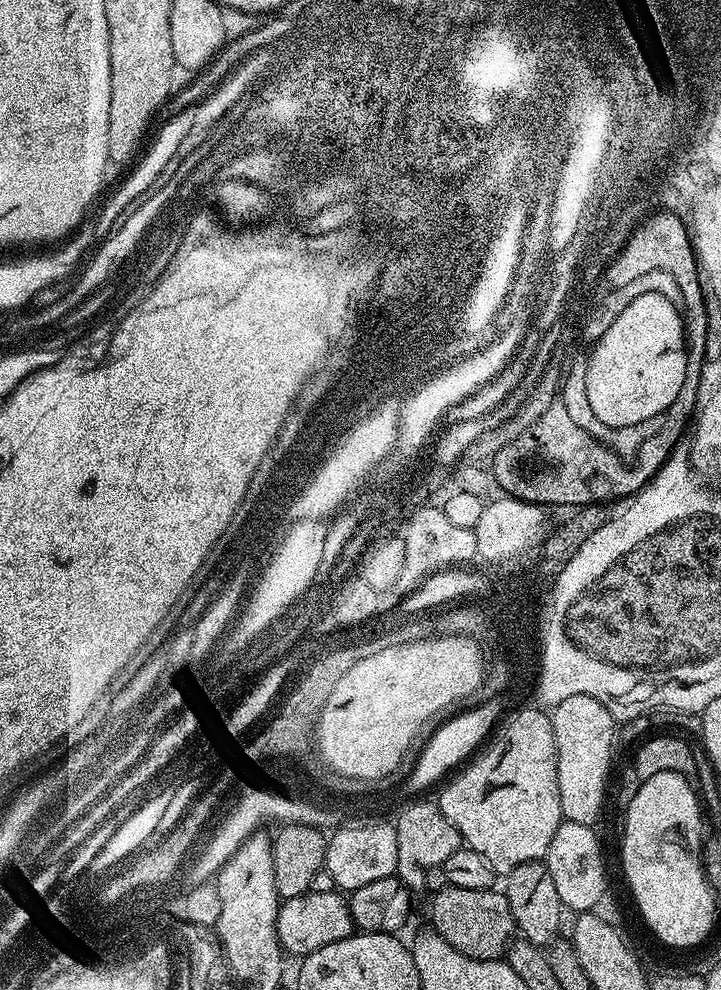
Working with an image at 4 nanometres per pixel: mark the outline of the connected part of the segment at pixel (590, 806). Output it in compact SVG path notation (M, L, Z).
M574 694L558 702L550 715L556 743L560 815L570 822L595 825L604 808L608 771L612 768L612 743L618 740L617 721L598 698L586 694Z

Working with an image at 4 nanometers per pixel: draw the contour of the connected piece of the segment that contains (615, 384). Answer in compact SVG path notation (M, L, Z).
M644 290L595 341L596 349L590 352L586 370L586 398L590 402L590 410L594 410L596 417L606 422L606 426L634 426L638 422L646 422L646 418L664 416L674 398L678 398L678 390L682 390L682 382L686 378L687 348L682 312L675 306L662 293Z

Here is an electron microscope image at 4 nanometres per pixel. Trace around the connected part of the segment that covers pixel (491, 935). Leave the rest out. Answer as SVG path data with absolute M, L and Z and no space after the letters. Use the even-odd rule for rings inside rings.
M445 886L433 896L436 896L432 900L435 935L454 946L454 950L475 960L498 960L505 955L517 926L510 914L510 902L505 898L503 891L492 888L462 890Z

